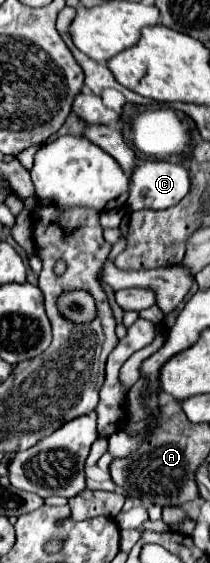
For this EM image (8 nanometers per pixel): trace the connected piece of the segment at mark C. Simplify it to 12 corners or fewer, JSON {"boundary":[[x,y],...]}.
{"boundary":[[165,160],[139,162],[131,210],[165,210],[191,190],[189,170]]}

